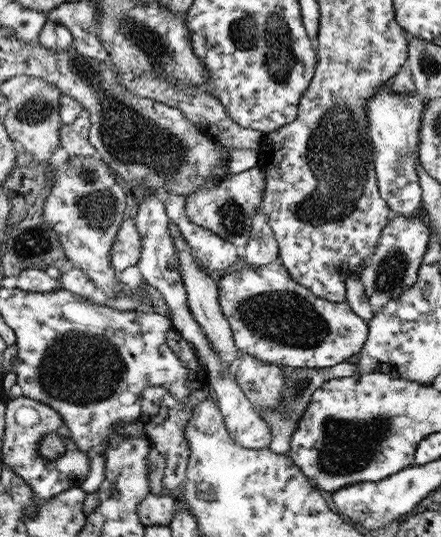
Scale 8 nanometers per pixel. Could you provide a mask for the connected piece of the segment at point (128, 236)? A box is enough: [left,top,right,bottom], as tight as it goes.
[111,218,142,273]

